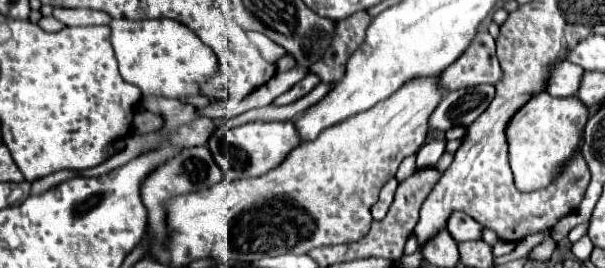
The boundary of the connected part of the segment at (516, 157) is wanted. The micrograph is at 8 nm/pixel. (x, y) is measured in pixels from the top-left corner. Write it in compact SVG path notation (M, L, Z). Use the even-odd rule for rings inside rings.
M547 93L533 95L509 119L505 137L509 147L509 165L519 191L537 191L551 183L555 171L575 153L581 143L581 131L587 123L589 111L575 97L551 97Z

